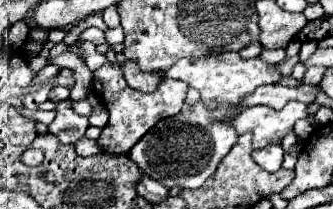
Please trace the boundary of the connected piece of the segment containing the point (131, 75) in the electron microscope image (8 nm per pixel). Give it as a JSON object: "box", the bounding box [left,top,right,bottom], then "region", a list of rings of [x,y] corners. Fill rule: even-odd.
{"box":[123,62,161,92],"region":[[[127,62],[123,66],[123,74],[125,74],[127,82],[141,92],[153,92],[153,88],[157,88],[157,84],[161,80],[161,76],[157,72],[141,72],[133,62]]]}

